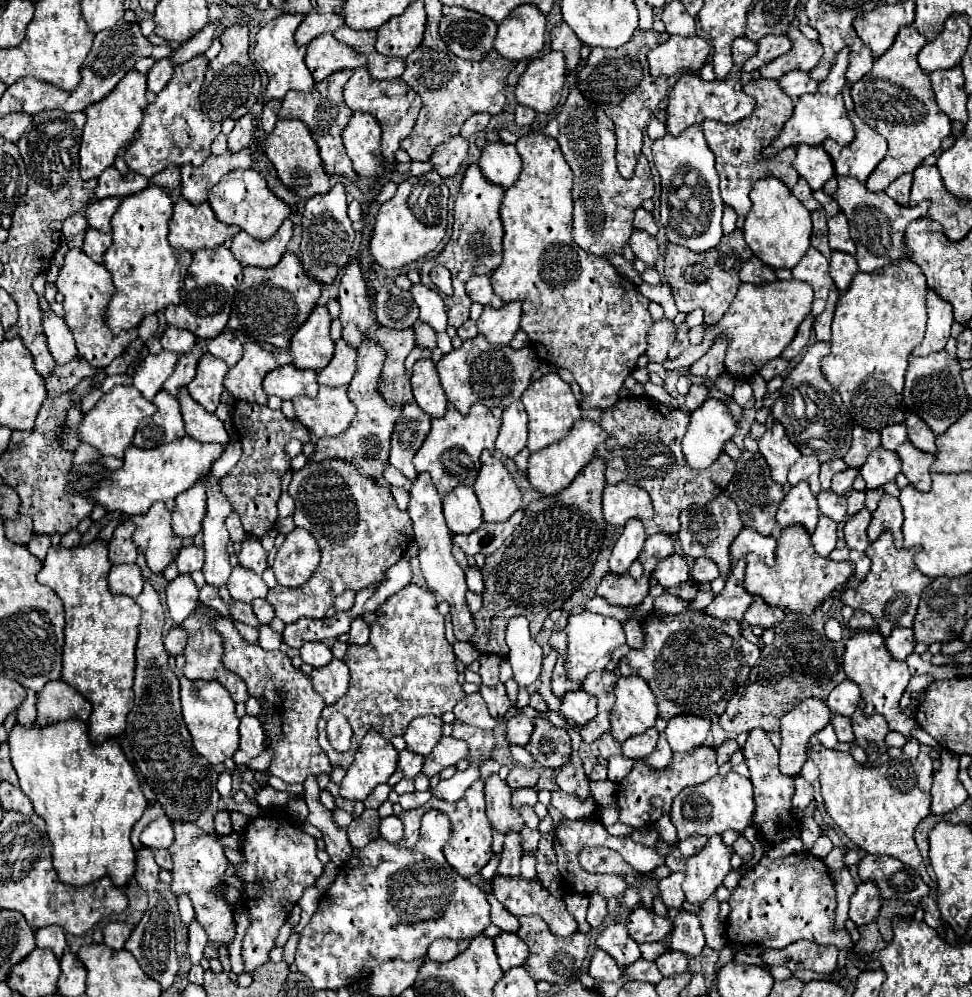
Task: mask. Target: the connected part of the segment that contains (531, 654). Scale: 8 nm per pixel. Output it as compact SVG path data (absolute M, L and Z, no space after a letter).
M513 616L507 620L507 646L513 678L519 686L529 686L539 678L543 650L529 632L529 620L525 616Z

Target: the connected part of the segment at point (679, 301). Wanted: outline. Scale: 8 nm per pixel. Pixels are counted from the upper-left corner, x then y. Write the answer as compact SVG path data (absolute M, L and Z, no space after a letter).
M739 228L733 230L731 234L725 234L713 250L707 250L703 254L697 254L685 246L667 242L665 278L675 292L675 304L679 308L679 312L689 314L695 308L703 308L705 324L719 322L721 316L725 316L725 312L729 310L729 306L737 294L737 288L741 284L739 270L751 258L751 254L753 252L749 250L749 246L743 238L743 232Z

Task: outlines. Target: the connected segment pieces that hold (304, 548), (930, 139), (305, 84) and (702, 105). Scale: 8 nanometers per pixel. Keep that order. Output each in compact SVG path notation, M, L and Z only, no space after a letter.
M295 528L287 534L283 546L277 550L271 570L281 586L297 588L311 578L317 564L319 546L315 538L307 530Z
M913 26L901 28L893 46L877 58L869 74L851 88L857 116L885 136L889 144L889 154L865 182L871 192L885 190L901 174L913 172L915 166L925 156L939 150L941 140L951 134L951 120L935 104L933 92L929 90L929 76L917 64L917 52L925 46L925 42L927 40Z
M281 14L257 32L257 44L255 44L253 56L269 76L269 84L267 84L267 90L265 90L265 100L271 100L271 98L283 100L283 96L289 90L309 92L315 86L315 80L311 76L309 68L305 66L305 48L297 46L295 40L293 40L295 30L301 22L303 22L301 14Z
M739 36L733 42L733 62L735 64L733 64L733 70L727 78L707 82L693 72L685 72L683 76L679 76L679 80L669 96L669 106L667 106L667 122L665 124L667 124L669 134L679 136L687 126L701 124L703 120L717 120L717 122L733 124L733 122L743 120L749 114L753 114L755 100L743 92L743 86L739 82L739 74L741 74L745 60L755 56L755 54L757 54L757 42L751 42L747 36Z

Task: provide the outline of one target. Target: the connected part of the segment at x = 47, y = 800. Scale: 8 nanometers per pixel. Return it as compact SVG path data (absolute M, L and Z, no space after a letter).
M61 720L47 726L13 724L9 732L9 756L19 776L21 790L29 796L35 812L47 822L47 834L53 844L53 866L59 878L71 886L85 886L93 880L109 876L115 884L127 884L133 876L133 844L129 840L133 824L141 818L147 800L141 792L133 766L127 762L115 738L107 742L93 742L85 722Z

